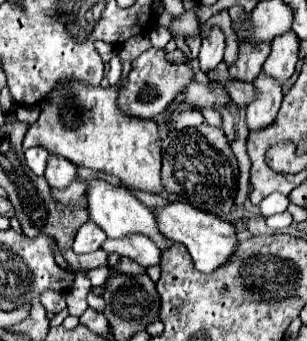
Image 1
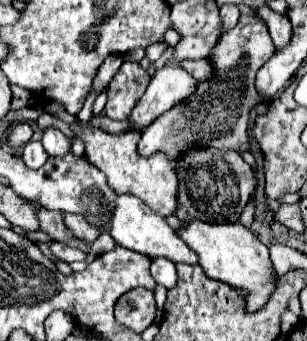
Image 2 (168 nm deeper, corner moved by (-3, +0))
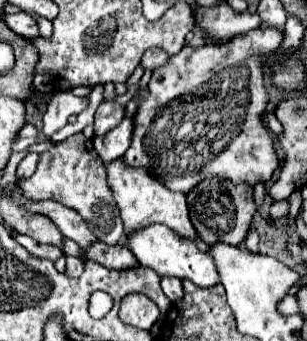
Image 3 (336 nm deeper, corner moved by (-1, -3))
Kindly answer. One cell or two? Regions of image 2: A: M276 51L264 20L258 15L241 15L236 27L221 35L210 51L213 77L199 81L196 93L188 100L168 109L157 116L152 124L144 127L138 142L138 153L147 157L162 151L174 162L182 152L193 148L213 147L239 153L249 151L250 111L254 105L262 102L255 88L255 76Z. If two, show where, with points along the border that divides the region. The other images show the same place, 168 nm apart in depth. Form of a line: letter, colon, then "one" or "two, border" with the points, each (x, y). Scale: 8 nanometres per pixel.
A: one

